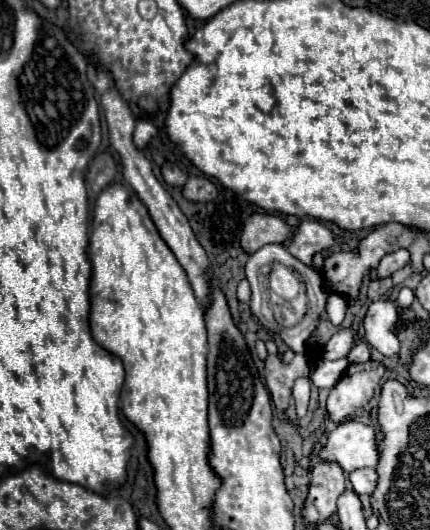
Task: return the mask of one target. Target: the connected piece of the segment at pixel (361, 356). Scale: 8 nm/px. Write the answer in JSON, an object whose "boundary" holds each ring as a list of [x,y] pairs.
{"boundary":[[[360,342],[352,352],[350,352],[350,356],[348,356],[348,360],[350,362],[366,362],[366,360],[370,360],[370,344],[368,342]]]}

